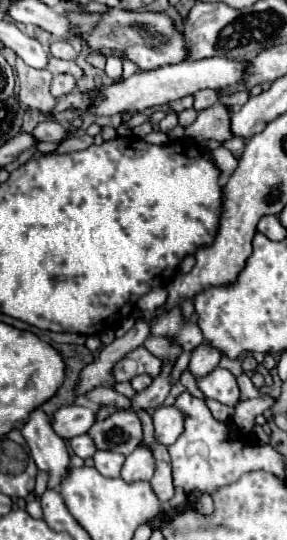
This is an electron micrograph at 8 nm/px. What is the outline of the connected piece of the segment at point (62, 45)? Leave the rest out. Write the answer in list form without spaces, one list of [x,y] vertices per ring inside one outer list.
[[[57,41],[57,43],[53,43],[53,45],[51,45],[51,55],[57,57],[57,59],[65,59],[65,61],[71,61],[71,59],[77,57],[73,45],[67,43],[67,41]]]

